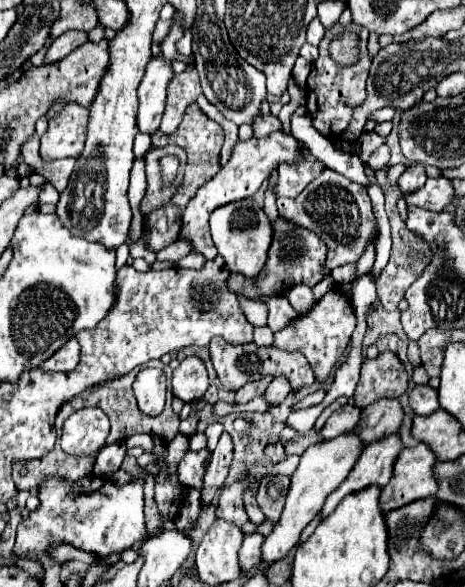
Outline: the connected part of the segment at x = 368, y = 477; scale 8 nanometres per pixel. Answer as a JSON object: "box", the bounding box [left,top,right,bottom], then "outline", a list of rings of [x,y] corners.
{"box":[321,432,405,518],"outline":[[[399,432],[383,438],[381,442],[371,442],[371,446],[367,446],[367,450],[363,450],[361,458],[357,460],[357,464],[353,466],[353,470],[349,472],[349,476],[327,496],[325,506],[321,508],[321,516],[327,518],[335,506],[341,502],[343,496],[363,490],[371,484],[379,484],[385,486],[391,480],[391,470],[395,466],[395,458],[399,458],[399,454],[405,450]]]}

